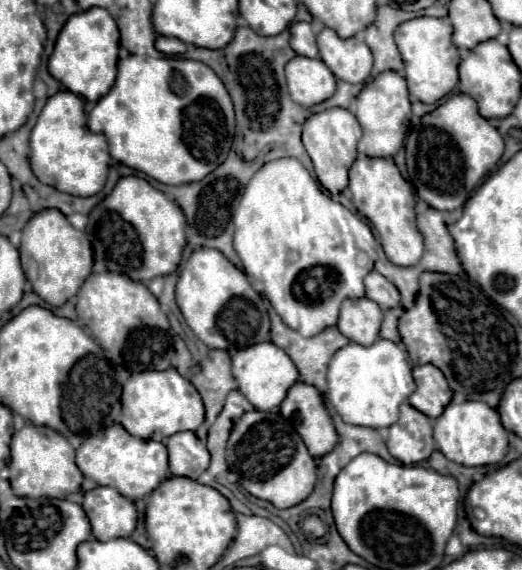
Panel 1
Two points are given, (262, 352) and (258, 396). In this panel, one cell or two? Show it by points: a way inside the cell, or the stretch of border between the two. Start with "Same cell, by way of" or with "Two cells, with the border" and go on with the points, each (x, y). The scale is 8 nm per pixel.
Same cell, by way of (259, 389)

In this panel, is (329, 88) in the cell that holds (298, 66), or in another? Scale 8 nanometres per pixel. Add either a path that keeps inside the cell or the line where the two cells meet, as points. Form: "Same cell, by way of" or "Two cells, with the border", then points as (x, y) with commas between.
Same cell, by way of (294, 69), (308, 84)

